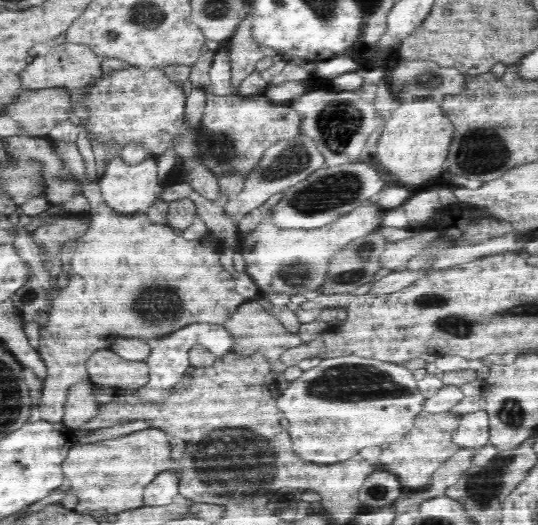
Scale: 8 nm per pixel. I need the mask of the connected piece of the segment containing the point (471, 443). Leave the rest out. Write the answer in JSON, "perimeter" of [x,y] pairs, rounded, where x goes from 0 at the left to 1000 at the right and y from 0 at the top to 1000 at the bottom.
{"perimeter":[[[890,781],[881,787],[868,787],[855,798],[857,810],[842,825],[846,846],[853,848],[853,851],[868,851],[868,855],[898,851],[905,844],[905,836],[909,836],[905,787]]]}

